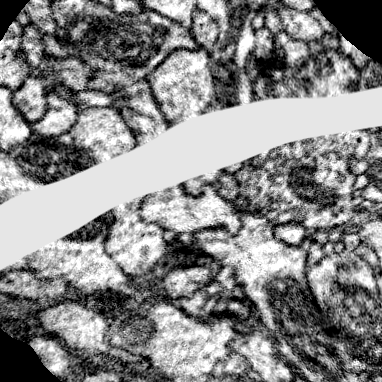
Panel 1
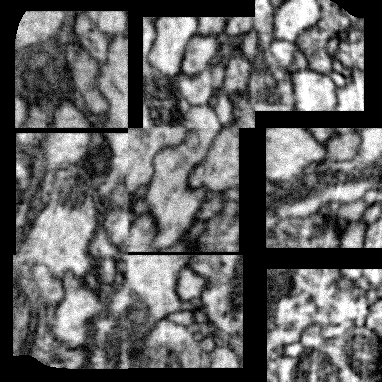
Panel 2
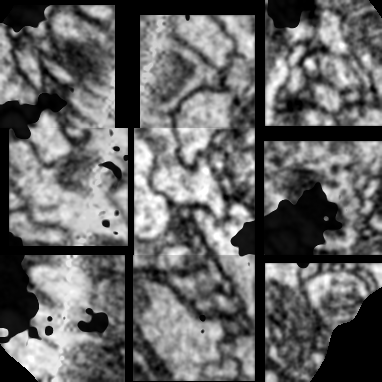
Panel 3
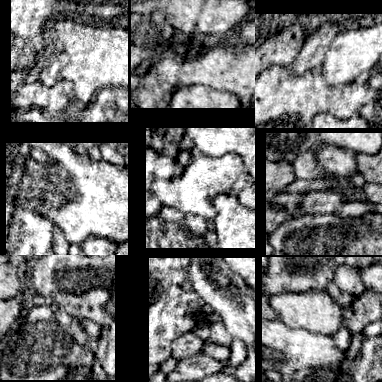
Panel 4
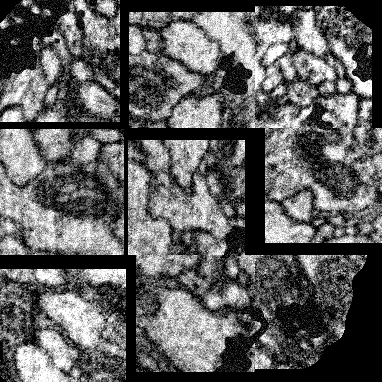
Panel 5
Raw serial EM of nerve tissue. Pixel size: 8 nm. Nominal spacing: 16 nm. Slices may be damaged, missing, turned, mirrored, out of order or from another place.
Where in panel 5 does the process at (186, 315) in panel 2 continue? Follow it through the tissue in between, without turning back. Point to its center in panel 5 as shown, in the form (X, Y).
(325, 231)

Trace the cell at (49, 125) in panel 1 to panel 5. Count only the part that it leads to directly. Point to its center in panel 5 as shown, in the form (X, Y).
(87, 150)

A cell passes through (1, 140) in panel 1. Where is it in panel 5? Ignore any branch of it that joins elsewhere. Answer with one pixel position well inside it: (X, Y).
(12, 142)

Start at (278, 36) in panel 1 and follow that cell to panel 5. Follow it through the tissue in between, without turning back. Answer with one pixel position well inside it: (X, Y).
(303, 93)

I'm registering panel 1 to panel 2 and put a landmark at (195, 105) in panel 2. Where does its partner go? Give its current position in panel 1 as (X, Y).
(73, 126)

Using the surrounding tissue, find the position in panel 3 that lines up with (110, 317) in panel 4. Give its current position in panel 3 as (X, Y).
(337, 172)

